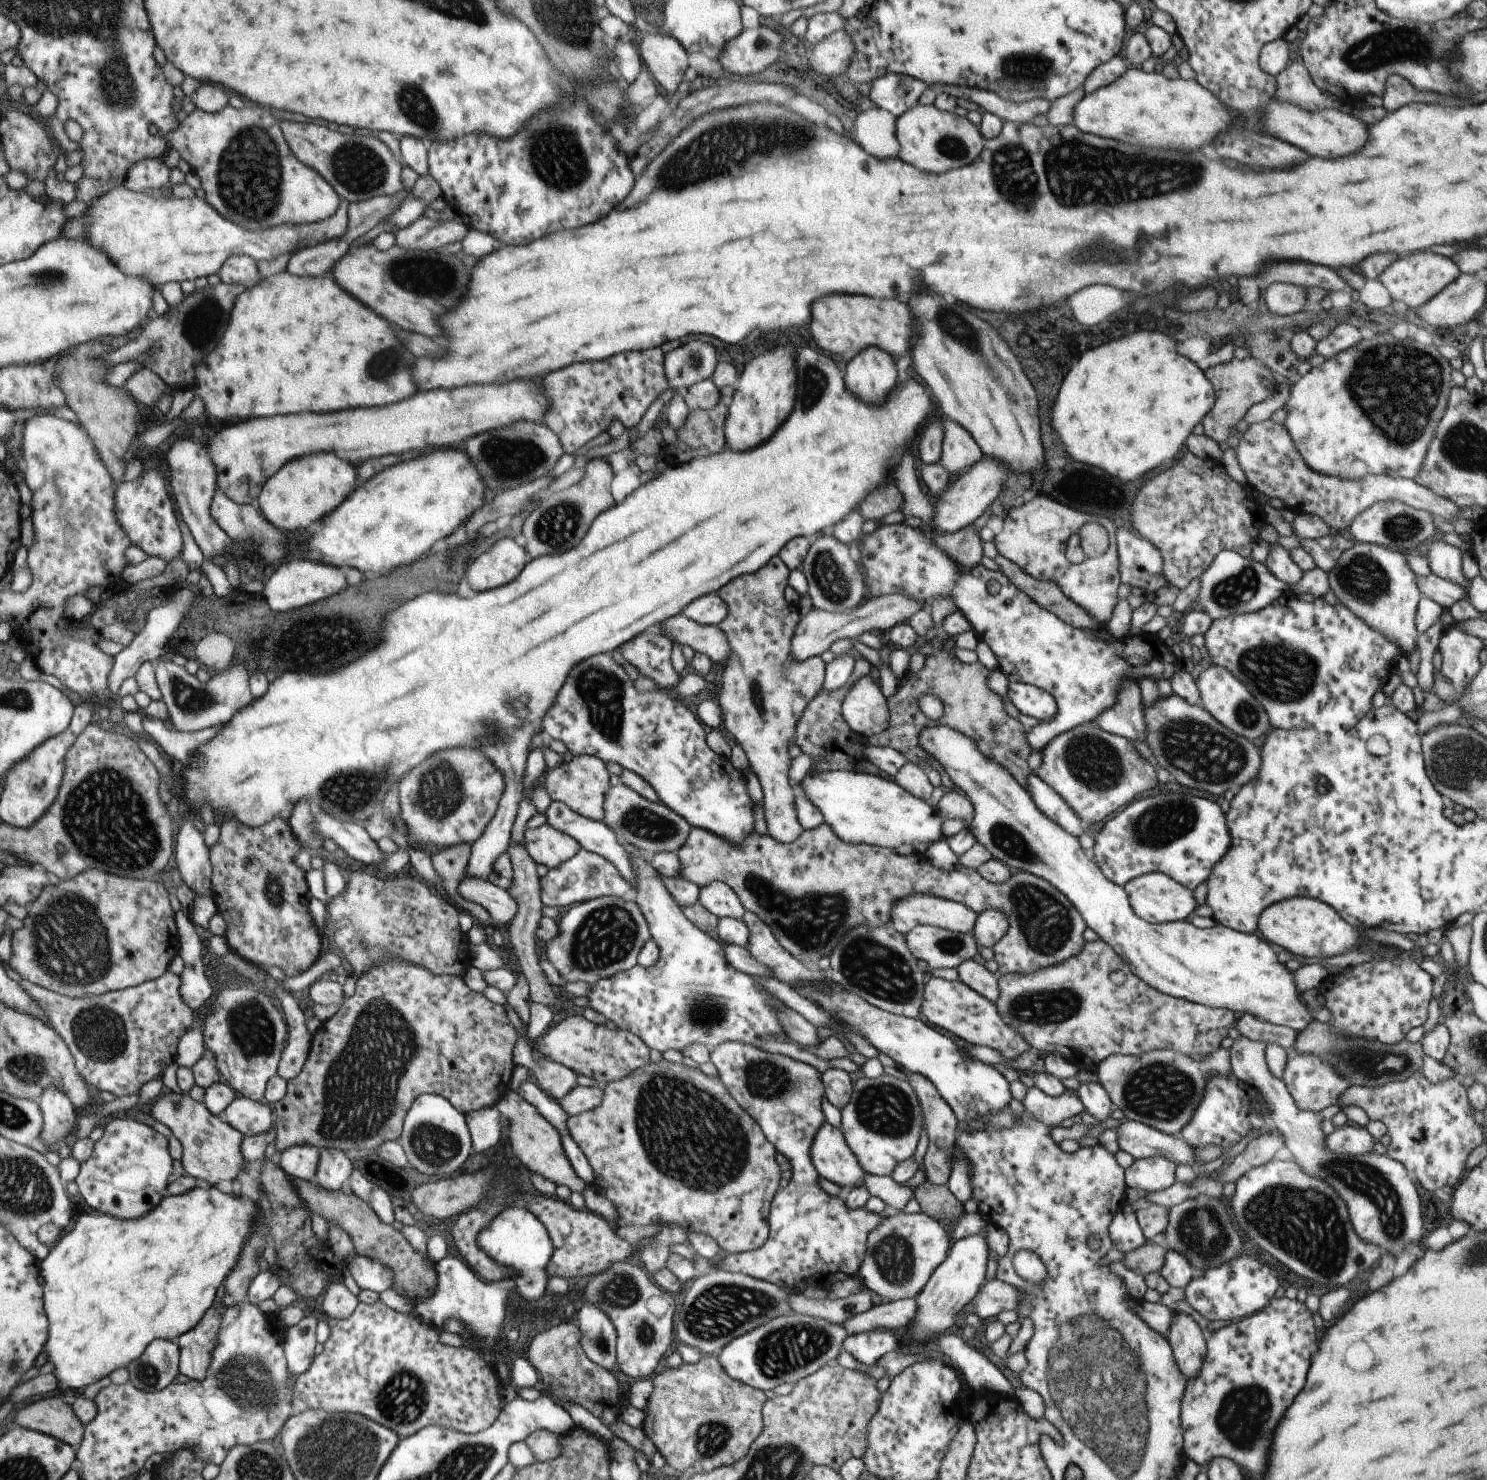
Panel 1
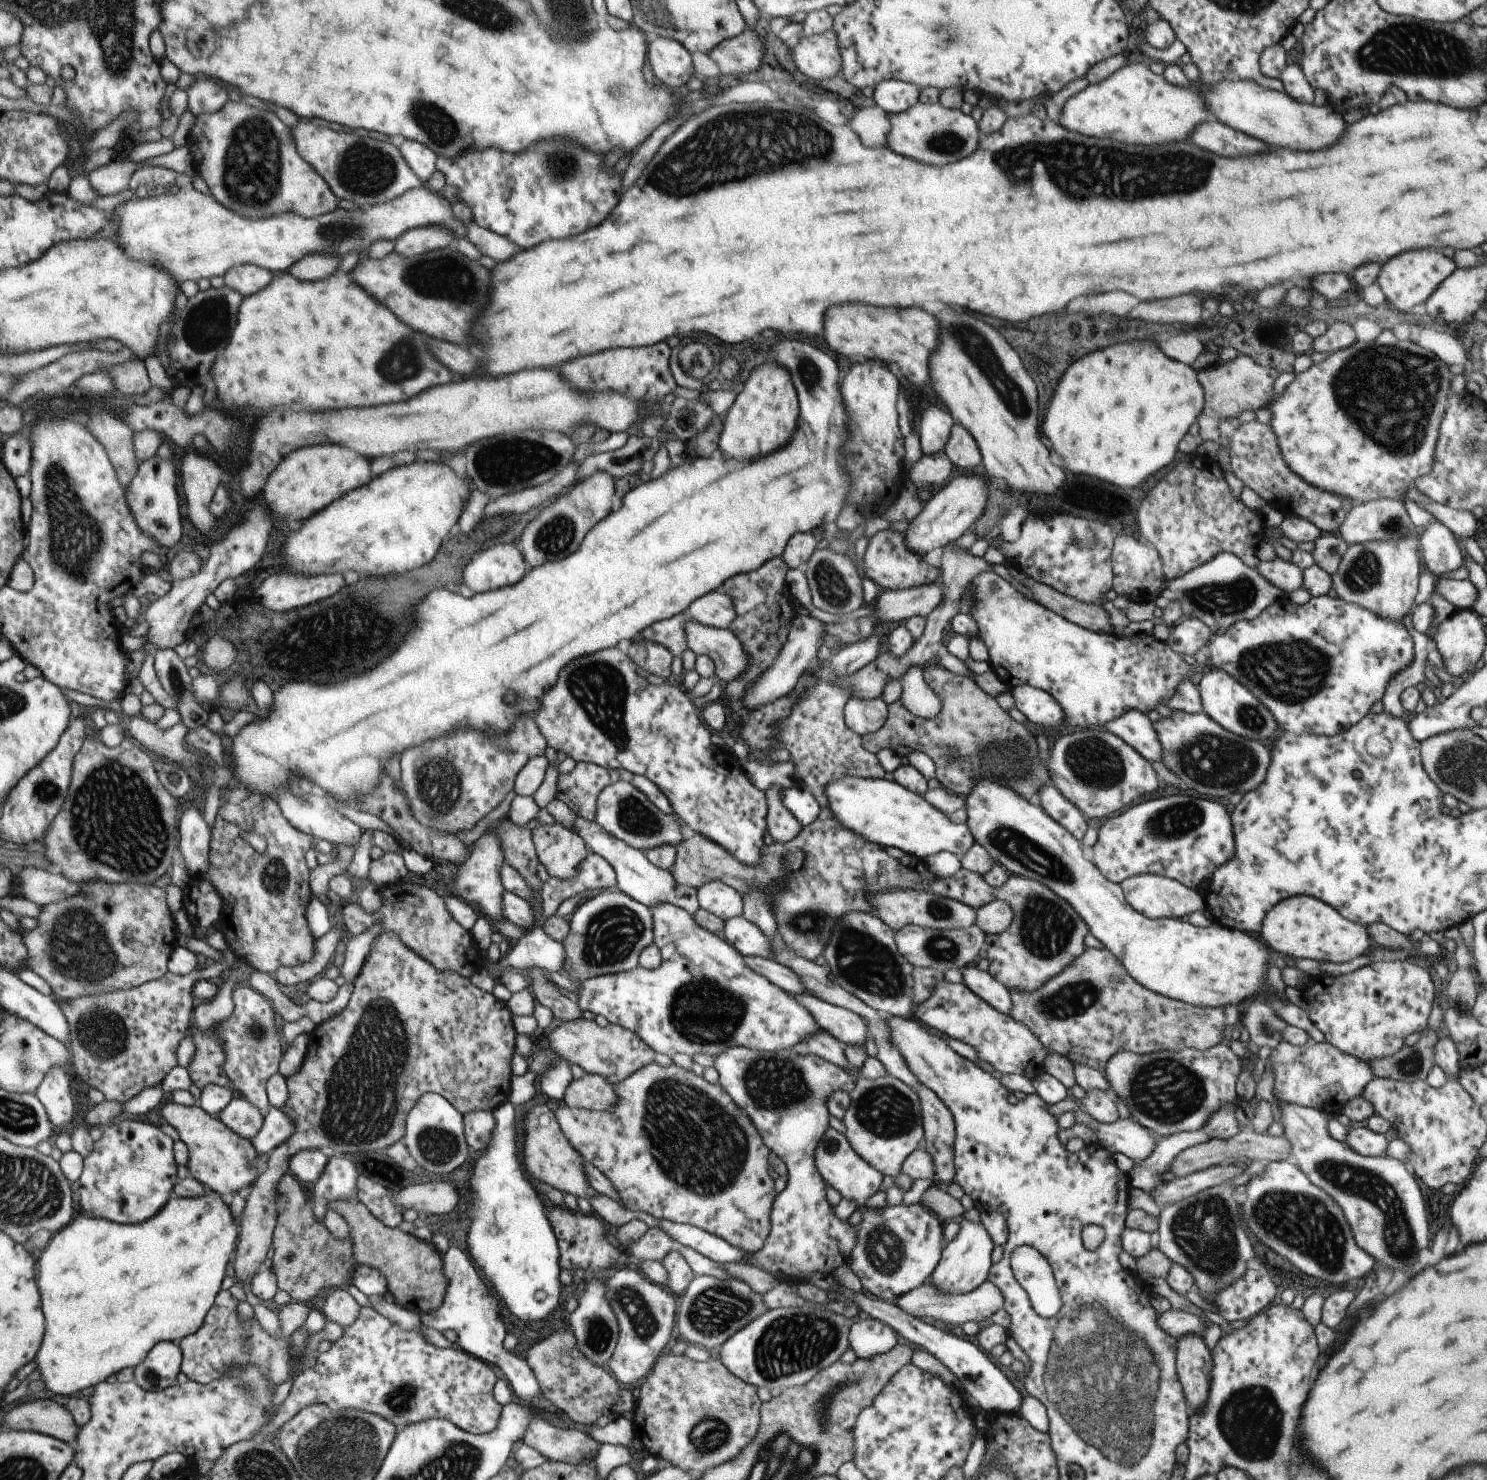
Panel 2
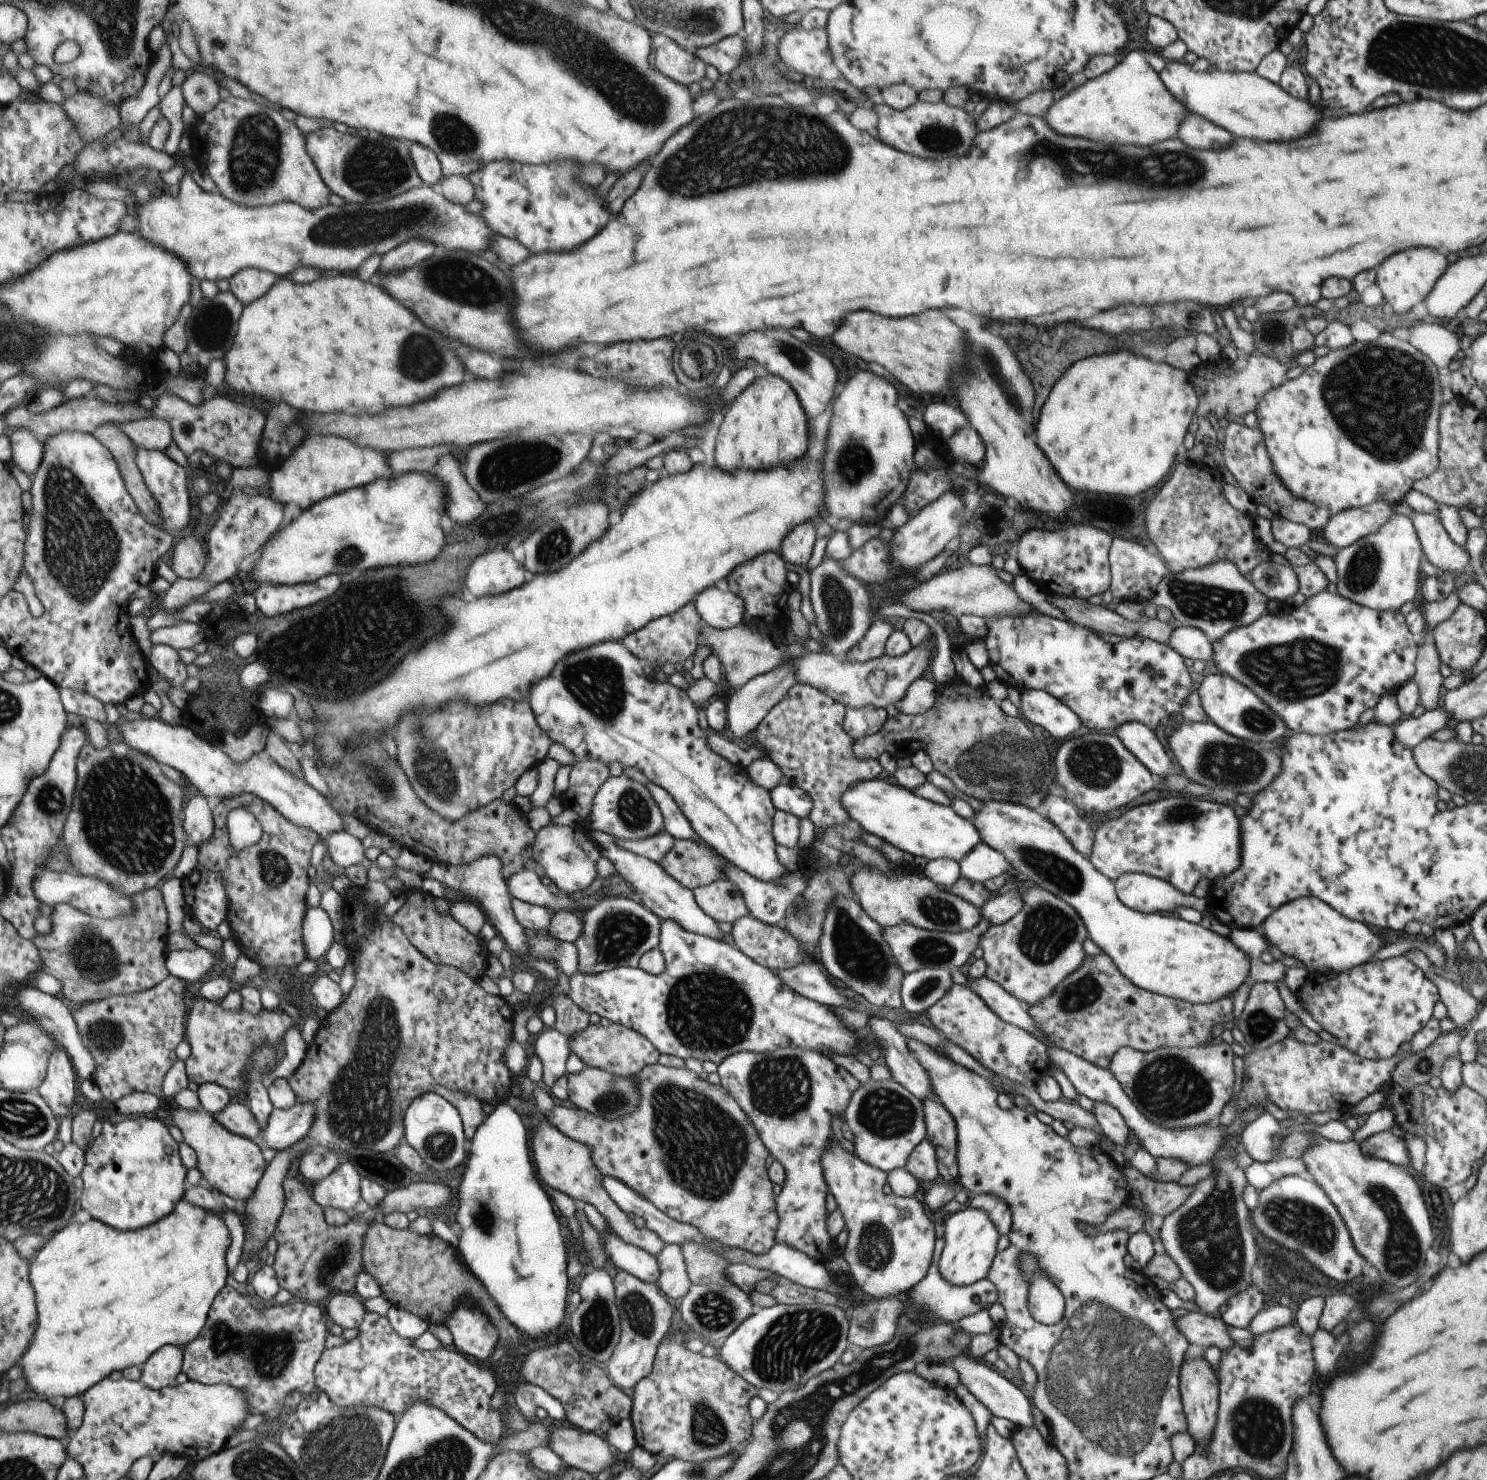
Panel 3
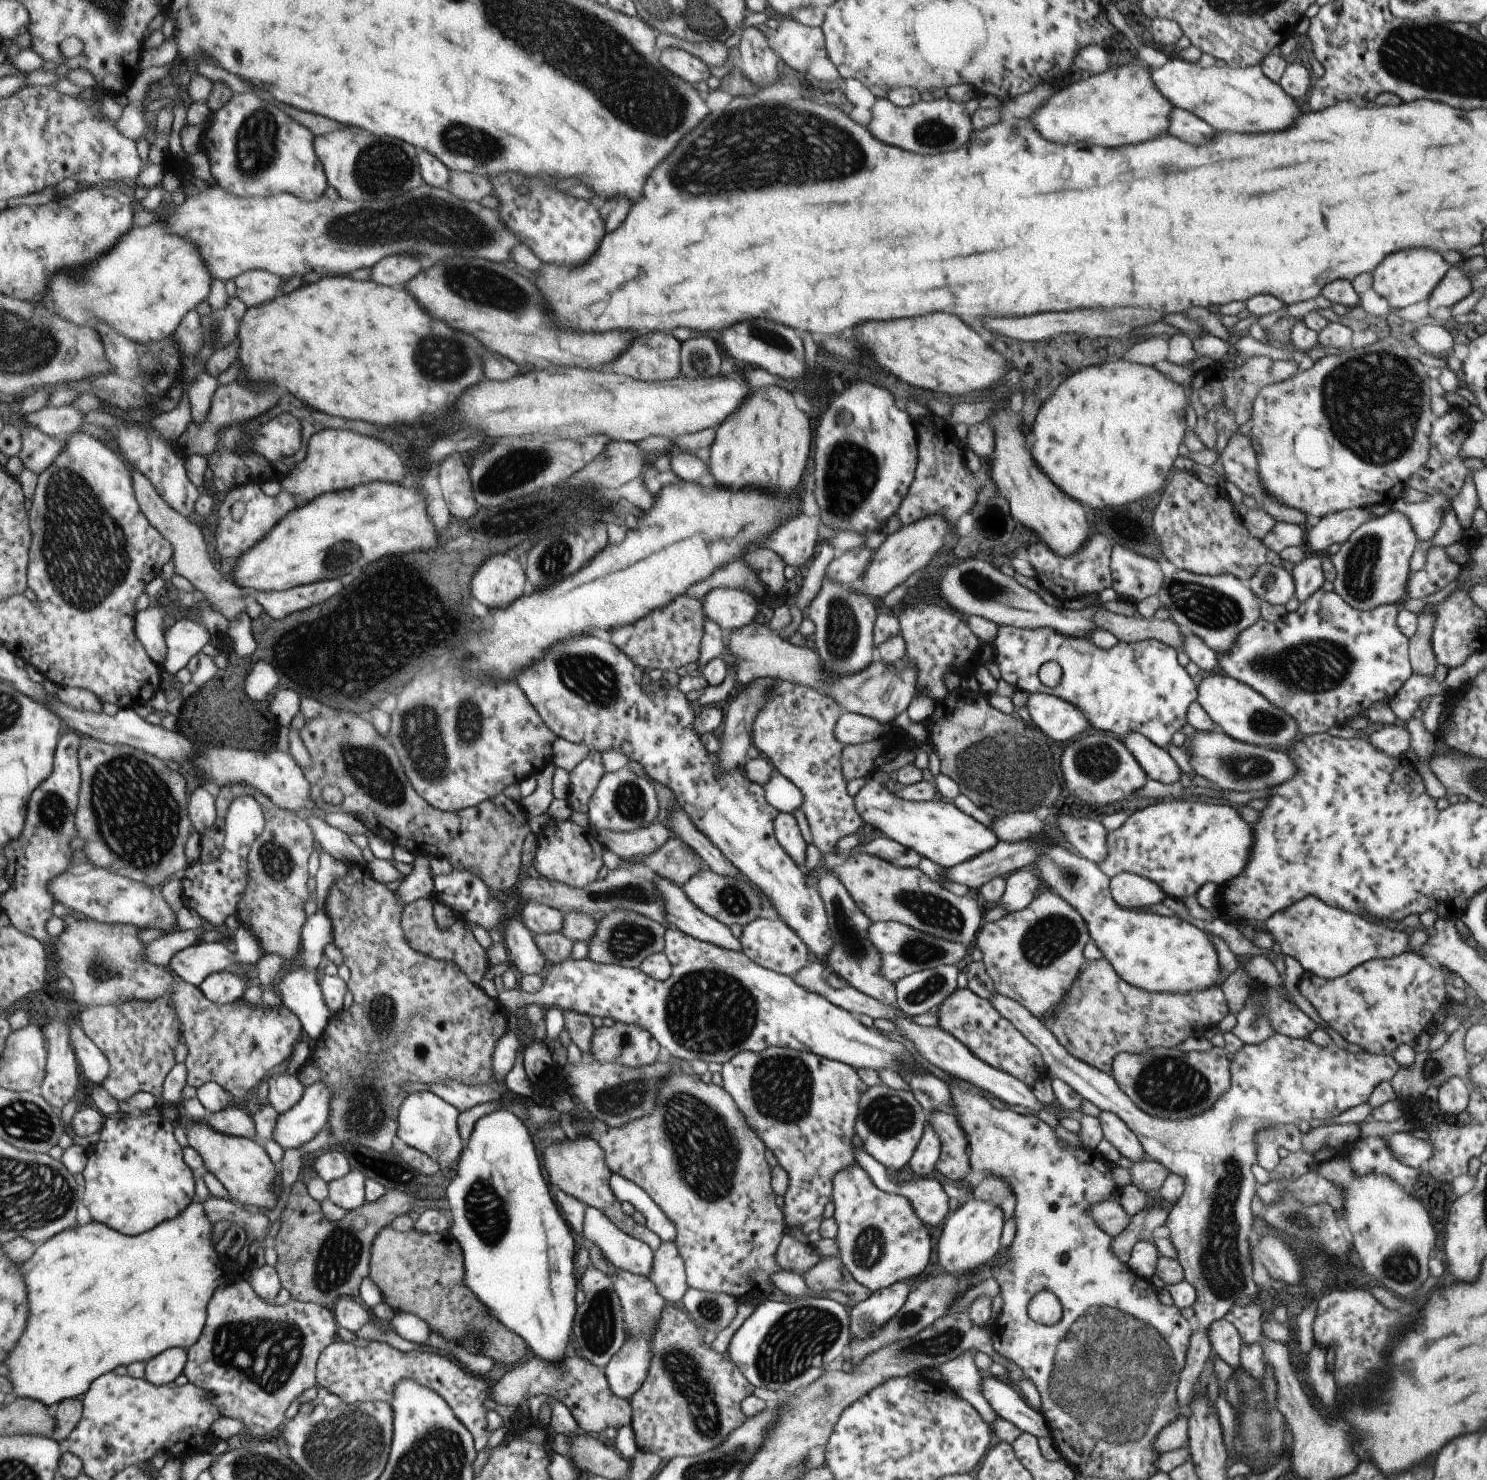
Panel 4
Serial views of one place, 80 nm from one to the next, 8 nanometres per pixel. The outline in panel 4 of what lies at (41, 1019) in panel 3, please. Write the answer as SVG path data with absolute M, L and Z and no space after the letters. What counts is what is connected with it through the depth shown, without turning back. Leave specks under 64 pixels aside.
M72 1022L71 1042L75 1048L78 1064L87 1080L102 1085L111 1072L109 1056L87 1034L78 1022Z

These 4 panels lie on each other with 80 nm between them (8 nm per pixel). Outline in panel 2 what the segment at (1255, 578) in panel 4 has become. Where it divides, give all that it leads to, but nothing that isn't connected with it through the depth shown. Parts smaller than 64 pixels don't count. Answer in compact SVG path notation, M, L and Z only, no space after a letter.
M1276 556L1272 560L1259 562L1255 567L1264 579L1274 584L1283 594L1302 586L1302 570L1291 561L1283 561Z

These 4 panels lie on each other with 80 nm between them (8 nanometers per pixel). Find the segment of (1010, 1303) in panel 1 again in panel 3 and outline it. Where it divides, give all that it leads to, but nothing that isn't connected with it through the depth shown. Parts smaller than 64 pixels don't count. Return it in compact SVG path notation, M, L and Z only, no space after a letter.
M939 1236L935 1240L933 1258L931 1259L927 1274L914 1287L911 1287L908 1292L903 1294L903 1296L906 1301L909 1302L911 1300L914 1307L921 1313L931 1314L933 1318L937 1318L938 1322L941 1323L955 1324L958 1320L966 1316L976 1315L978 1312L989 1310L991 1304L997 1300L997 1291L995 1285L986 1278L965 1287L950 1285L948 1282L945 1282L940 1277L936 1266L944 1242L944 1236L942 1238Z

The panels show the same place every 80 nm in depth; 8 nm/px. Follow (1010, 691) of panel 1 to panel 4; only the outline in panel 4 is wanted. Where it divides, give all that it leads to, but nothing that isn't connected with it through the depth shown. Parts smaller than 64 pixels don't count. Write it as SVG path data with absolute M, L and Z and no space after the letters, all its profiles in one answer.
M1031 694L1026 709L1031 722L1053 741L1067 742L1091 727L1073 704L1057 696Z

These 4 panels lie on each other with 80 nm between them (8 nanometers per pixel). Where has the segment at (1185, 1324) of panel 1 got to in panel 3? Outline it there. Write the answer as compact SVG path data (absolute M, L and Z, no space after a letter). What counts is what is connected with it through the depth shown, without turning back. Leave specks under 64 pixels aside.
M1201 1356L1185 1358L1178 1370L1178 1392L1182 1402L1187 1423L1187 1433L1195 1443L1206 1445L1210 1443L1210 1432L1216 1419L1217 1395L1216 1375L1211 1366Z

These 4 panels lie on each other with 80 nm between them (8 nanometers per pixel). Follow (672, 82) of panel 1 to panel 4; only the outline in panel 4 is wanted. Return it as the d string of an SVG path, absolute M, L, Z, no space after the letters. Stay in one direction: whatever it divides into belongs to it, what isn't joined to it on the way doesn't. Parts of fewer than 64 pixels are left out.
M665 48L659 53L659 64L667 68L668 72L679 76L688 84L697 85L699 82L706 82L710 76L707 67L699 58L684 52L679 48Z

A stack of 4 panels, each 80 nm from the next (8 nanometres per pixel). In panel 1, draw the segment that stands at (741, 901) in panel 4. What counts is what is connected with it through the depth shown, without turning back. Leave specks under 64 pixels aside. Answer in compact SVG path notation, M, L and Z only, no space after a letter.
M713 881L700 887L698 901L717 918L731 917L741 920L746 911L731 888L719 881Z

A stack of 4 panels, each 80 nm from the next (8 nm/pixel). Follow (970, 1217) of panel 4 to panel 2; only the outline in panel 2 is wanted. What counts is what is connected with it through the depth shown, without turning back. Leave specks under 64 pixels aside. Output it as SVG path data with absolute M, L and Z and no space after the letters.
M961 1216L957 1223L961 1229L951 1241L944 1244L939 1262L930 1276L930 1284L939 1292L960 1295L971 1292L986 1280L991 1266L991 1249L994 1247L982 1223L973 1224Z

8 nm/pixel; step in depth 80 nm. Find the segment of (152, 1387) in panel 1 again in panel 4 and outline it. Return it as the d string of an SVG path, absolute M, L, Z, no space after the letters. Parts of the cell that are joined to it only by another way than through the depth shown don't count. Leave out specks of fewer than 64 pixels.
M181 1347L169 1348L147 1362L145 1379L157 1386L171 1385L187 1366L188 1351Z

